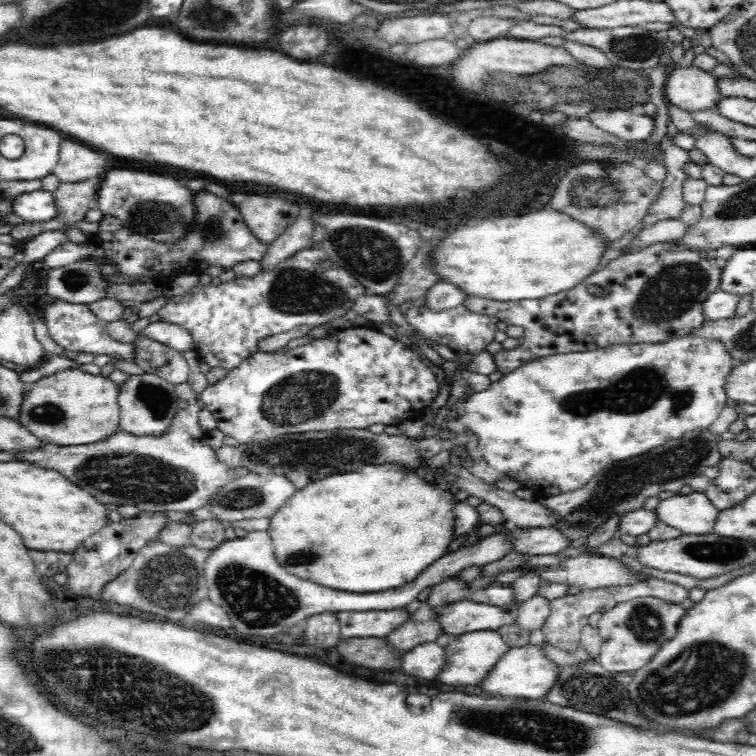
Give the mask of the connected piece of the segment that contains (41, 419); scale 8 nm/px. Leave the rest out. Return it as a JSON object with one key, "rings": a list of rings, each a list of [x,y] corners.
{"rings":[[[74,367],[47,375],[29,386],[22,397],[17,423],[46,444],[58,446],[91,445],[112,436],[119,429],[119,385],[108,377],[92,375]]]}

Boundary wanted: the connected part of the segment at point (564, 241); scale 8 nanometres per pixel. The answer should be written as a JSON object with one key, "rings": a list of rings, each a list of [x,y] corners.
{"rings":[[[545,206],[539,211],[516,216],[494,216],[480,220],[474,226],[461,225],[456,232],[445,236],[431,252],[434,256],[434,273],[465,292],[467,296],[496,299],[498,302],[544,298],[574,288],[592,275],[604,246],[598,236],[592,236],[591,227],[576,222],[566,214]]]}

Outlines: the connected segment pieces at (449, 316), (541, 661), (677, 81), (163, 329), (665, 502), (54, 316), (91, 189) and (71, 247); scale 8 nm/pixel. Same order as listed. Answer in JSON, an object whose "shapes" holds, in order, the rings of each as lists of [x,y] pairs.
{"shapes":[[[[424,304],[422,308],[404,308],[403,316],[408,324],[414,328],[414,332],[416,332],[414,336],[420,338],[422,342],[434,340],[438,344],[452,348],[454,352],[458,350],[462,354],[472,352],[475,355],[484,350],[485,346],[494,340],[494,333],[498,330],[496,324],[499,321],[495,314],[476,314],[475,311],[468,310],[463,304],[448,308],[448,310],[432,310],[430,306]]],[[[528,644],[508,649],[506,654],[499,658],[491,673],[480,682],[478,688],[482,688],[488,696],[514,696],[534,700],[544,696],[560,676],[560,669],[556,670],[556,664],[544,658],[538,645]]],[[[682,64],[673,65],[669,70],[668,78],[666,78],[665,93],[666,98],[673,105],[690,113],[714,108],[714,106],[717,106],[717,100],[721,97],[716,76],[712,76],[710,71],[700,70],[694,65],[687,67]]],[[[162,320],[149,323],[139,332],[139,335],[151,338],[181,353],[194,351],[196,348],[190,331],[179,324],[172,324]]],[[[705,493],[663,495],[654,509],[658,520],[679,530],[682,535],[712,533],[719,510]]],[[[52,302],[50,306],[44,308],[44,317],[46,326],[52,340],[60,344],[66,351],[74,350],[76,352],[90,352],[90,354],[106,354],[115,360],[123,358],[127,361],[134,361],[134,345],[132,343],[118,342],[108,334],[107,323],[100,320],[88,305],[70,302]]],[[[95,176],[84,182],[60,183],[54,192],[60,208],[55,218],[60,218],[64,226],[84,219],[86,212],[96,205],[100,179]]],[[[69,240],[59,244],[47,254],[43,259],[44,266],[48,269],[56,269],[74,262],[79,262],[87,257],[93,257],[95,260],[103,258],[104,250],[100,248],[97,242],[90,242],[86,247],[78,243],[72,243]]]]}

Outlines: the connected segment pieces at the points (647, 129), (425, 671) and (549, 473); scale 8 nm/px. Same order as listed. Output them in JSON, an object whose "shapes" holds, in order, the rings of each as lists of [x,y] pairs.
{"shapes":[[[[596,109],[586,117],[598,129],[626,142],[646,141],[656,128],[654,119],[640,110]]],[[[424,642],[403,654],[400,669],[418,679],[434,680],[445,663],[444,649],[436,642]]],[[[691,333],[682,338],[669,339],[668,342],[622,342],[605,345],[604,348],[592,349],[589,352],[553,354],[524,363],[493,382],[486,390],[468,395],[466,402],[460,404],[456,419],[466,426],[468,432],[475,435],[478,452],[486,460],[488,466],[492,466],[496,472],[503,474],[506,478],[516,480],[521,487],[531,488],[536,499],[545,499],[586,486],[586,483],[590,482],[590,479],[594,478],[608,463],[640,456],[664,442],[678,440],[686,432],[692,432],[692,430],[707,432],[708,427],[726,406],[727,396],[723,386],[733,368],[732,357],[726,352],[721,342],[707,340],[703,336],[692,336]]]]}

